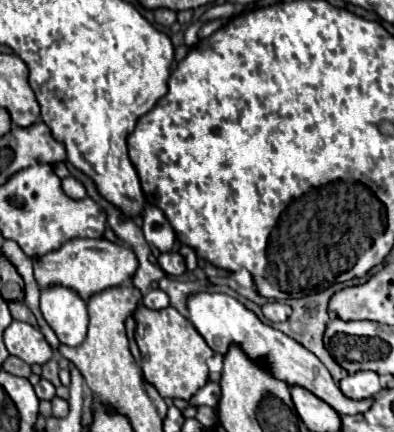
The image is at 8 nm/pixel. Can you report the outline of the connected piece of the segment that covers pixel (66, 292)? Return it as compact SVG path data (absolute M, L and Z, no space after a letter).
M64 285L40 289L40 309L60 343L76 347L84 341L88 329L88 311L86 301L74 289Z

